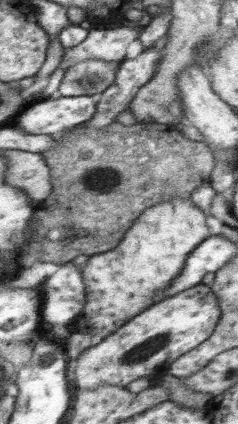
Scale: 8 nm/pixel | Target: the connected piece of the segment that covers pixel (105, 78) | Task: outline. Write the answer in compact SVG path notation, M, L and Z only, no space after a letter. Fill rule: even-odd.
M88 59L66 71L59 86L60 96L96 95L114 80L117 65L100 59Z

